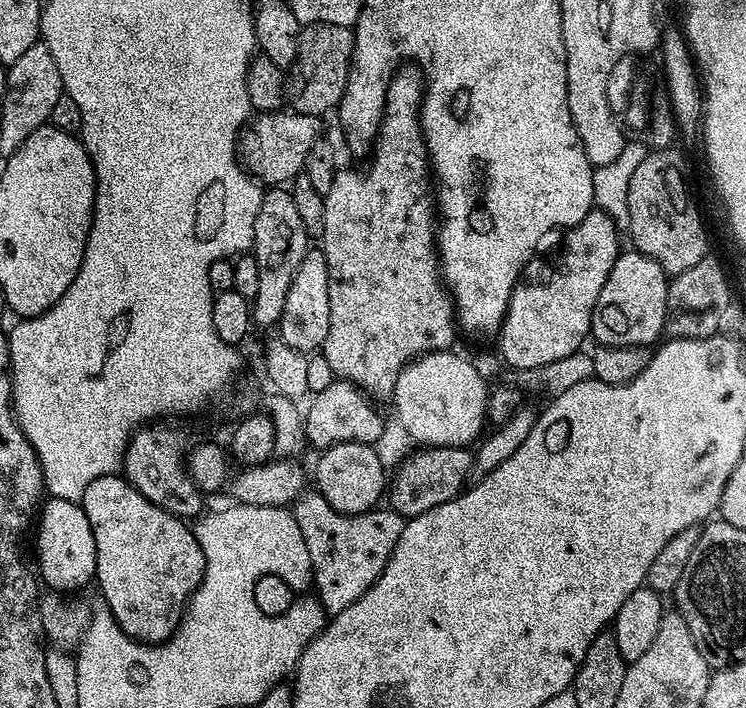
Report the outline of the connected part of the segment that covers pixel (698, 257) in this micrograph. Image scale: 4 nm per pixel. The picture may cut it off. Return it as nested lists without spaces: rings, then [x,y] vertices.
[[[676,146],[657,148],[649,151],[641,164],[634,169],[630,178],[630,218],[628,219],[627,235],[632,235],[631,247],[637,252],[646,254],[646,258],[654,258],[658,266],[668,273],[669,277],[682,274],[682,270],[690,270],[690,266],[702,262],[702,258],[709,255],[708,236],[704,233],[704,224],[700,221],[700,212],[688,193],[688,180],[684,177],[684,156]]]

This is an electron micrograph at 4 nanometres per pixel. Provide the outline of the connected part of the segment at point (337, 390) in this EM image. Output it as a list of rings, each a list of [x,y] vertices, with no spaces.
[[[337,378],[326,386],[326,390],[315,393],[311,399],[308,412],[306,408],[302,416],[304,439],[311,447],[313,444],[316,450],[323,450],[346,442],[379,445],[379,440],[384,436],[384,416],[372,405],[375,403],[364,389]]]

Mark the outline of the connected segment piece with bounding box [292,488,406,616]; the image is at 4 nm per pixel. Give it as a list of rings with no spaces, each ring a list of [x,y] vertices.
[[[306,488],[292,503],[295,521],[301,527],[302,538],[306,541],[311,577],[316,584],[317,599],[329,615],[336,615],[347,606],[352,605],[370,588],[374,581],[381,576],[398,538],[401,537],[406,520],[388,506],[380,506],[362,515],[343,515],[334,510],[326,498],[315,488]]]

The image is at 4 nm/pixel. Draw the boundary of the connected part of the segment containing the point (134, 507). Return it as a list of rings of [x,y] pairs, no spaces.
[[[120,474],[94,478],[94,482],[90,482],[90,486],[86,486],[82,497],[82,507],[86,518],[90,518],[90,530],[94,530],[94,546],[96,547],[96,574],[94,580],[97,585],[100,583],[100,592],[104,595],[103,603],[114,614],[118,626],[131,640],[139,640],[146,644],[163,644],[164,641],[172,637],[173,632],[179,626],[188,600],[195,594],[196,587],[202,582],[204,571],[206,570],[206,558],[202,554],[202,546],[198,546],[198,538],[195,531],[189,525],[187,528],[184,525],[187,523],[181,517],[162,510],[154,502],[150,502],[142,494],[138,494],[135,486],[130,481],[125,480],[123,475]]]

